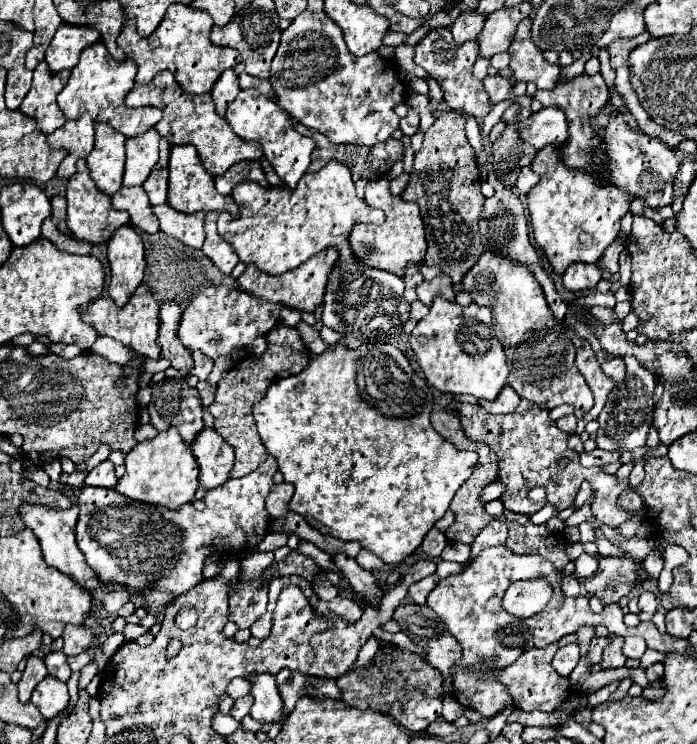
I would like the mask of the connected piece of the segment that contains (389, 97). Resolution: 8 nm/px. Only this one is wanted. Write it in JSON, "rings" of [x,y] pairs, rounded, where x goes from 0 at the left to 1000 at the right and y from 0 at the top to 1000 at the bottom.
{"rings":[[[438,13],[438,16],[432,16],[432,19],[415,32],[415,38],[412,38],[412,40],[406,43],[406,48],[403,48],[403,59],[400,59],[397,75],[392,78],[389,105],[386,105],[386,110],[392,113],[392,121],[397,124],[397,137],[400,137],[400,142],[403,142],[409,151],[415,151],[415,156],[418,156],[420,161],[438,167],[438,169],[446,172],[446,175],[461,177],[461,180],[469,183],[478,194],[538,196],[541,191],[552,191],[552,188],[564,180],[564,175],[572,172],[572,156],[567,156],[564,142],[567,142],[570,137],[578,137],[578,129],[581,129],[581,113],[572,108],[567,89],[564,89],[558,81],[547,78],[547,75],[521,75],[521,78],[506,75],[506,73],[498,67],[498,59],[495,59],[495,54],[492,54],[492,43],[489,43],[489,38],[486,38],[486,35],[484,35],[484,32],[466,19],[466,16],[446,16],[446,13]]]}

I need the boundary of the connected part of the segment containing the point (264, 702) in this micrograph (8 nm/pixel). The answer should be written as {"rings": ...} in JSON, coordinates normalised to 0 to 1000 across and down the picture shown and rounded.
{"rings":[[[363,906],[354,911],[363,922],[360,922],[360,933],[363,933],[363,949],[360,949],[360,962],[372,970],[403,970],[409,968],[406,960],[406,946],[403,946],[403,935],[397,930],[397,919],[395,911],[389,906]]]}

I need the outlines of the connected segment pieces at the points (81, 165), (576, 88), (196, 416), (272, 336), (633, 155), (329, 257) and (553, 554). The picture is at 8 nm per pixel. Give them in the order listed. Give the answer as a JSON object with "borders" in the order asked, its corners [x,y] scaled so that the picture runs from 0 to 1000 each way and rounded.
{"borders":[[[[119,212],[110,215],[110,231],[96,242],[96,274],[96,304],[102,317],[128,328],[154,328],[162,312],[185,298],[185,288],[165,282],[159,277],[159,266],[142,258],[142,253],[133,247],[125,218]]],[[[834,99],[834,102],[825,102],[822,108],[805,110],[793,121],[770,121],[768,132],[776,134],[779,144],[795,140],[813,153],[813,161],[816,161],[816,185],[805,196],[805,218],[811,223],[816,223],[816,226],[825,226],[825,228],[857,231],[859,228],[859,212],[854,210],[854,202],[859,199],[862,180],[859,180],[857,169],[848,169],[848,159],[854,159],[859,153],[859,148],[874,134],[874,121],[868,116],[865,102],[862,99],[851,99],[851,102]]],[[[237,508],[220,516],[220,538],[211,546],[217,570],[234,581],[251,573],[268,597],[277,597],[291,575],[288,532],[268,511]]],[[[397,438],[383,449],[383,454],[386,454],[386,468],[374,478],[346,481],[320,505],[320,511],[311,516],[308,538],[300,546],[300,554],[308,562],[308,578],[320,586],[320,591],[326,597],[331,597],[337,602],[337,626],[334,626],[331,640],[352,640],[352,637],[369,632],[383,618],[383,605],[372,589],[366,565],[360,559],[363,543],[380,532],[386,516],[397,508],[400,500],[429,503],[443,487],[443,473],[423,441]]],[[[877,148],[874,167],[868,169],[865,191],[871,196],[874,242],[879,250],[920,266],[934,280],[951,280],[966,272],[966,242],[974,228],[974,215],[966,199],[954,191],[911,177],[885,148]]],[[[466,333],[458,341],[446,344],[438,355],[432,355],[432,360],[423,360],[420,366],[409,366],[403,371],[380,371],[366,358],[354,358],[354,363],[349,366],[349,371],[340,379],[352,392],[357,392],[369,401],[420,414],[426,419],[446,419],[449,422],[452,414],[461,411],[461,406],[463,406],[466,382],[469,382],[469,374],[472,374],[472,366],[475,366],[481,349],[484,349],[484,336]]],[[[730,704],[730,723],[726,734],[730,734],[739,745],[773,745],[776,750],[796,758],[799,766],[816,755],[816,747],[811,742],[813,726],[808,718],[788,720],[788,712],[782,704]]]]}

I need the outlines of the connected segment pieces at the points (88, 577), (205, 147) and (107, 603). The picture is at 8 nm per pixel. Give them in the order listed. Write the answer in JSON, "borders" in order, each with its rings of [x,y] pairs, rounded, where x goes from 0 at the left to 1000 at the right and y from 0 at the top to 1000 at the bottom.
{"borders":[[[[33,677],[27,683],[27,694],[33,696],[36,707],[44,710],[53,720],[53,726],[59,728],[59,739],[62,739],[62,750],[70,761],[82,763],[85,769],[110,777],[125,793],[136,793],[142,785],[142,780],[133,774],[133,766],[122,758],[119,742],[113,739],[110,728],[108,728],[108,702],[113,694],[113,683],[110,677],[102,677],[102,683],[96,685],[73,685],[62,677]]],[[[231,97],[225,99],[214,113],[208,116],[191,116],[188,124],[179,132],[179,140],[185,145],[202,145],[202,142],[225,142],[234,148],[234,159],[222,169],[225,177],[248,196],[260,194],[277,194],[283,199],[283,207],[288,212],[288,220],[294,223],[297,231],[306,237],[323,234],[334,220],[346,215],[372,215],[377,210],[374,196],[369,191],[354,191],[346,188],[329,167],[311,156],[308,140],[303,134],[303,126],[268,126],[260,121],[254,108],[248,105],[245,97]]],[[[168,793],[168,796],[156,796],[151,798],[148,804],[148,817],[156,823],[156,825],[165,825],[176,812],[182,812],[188,806],[188,798],[182,793]]]]}

